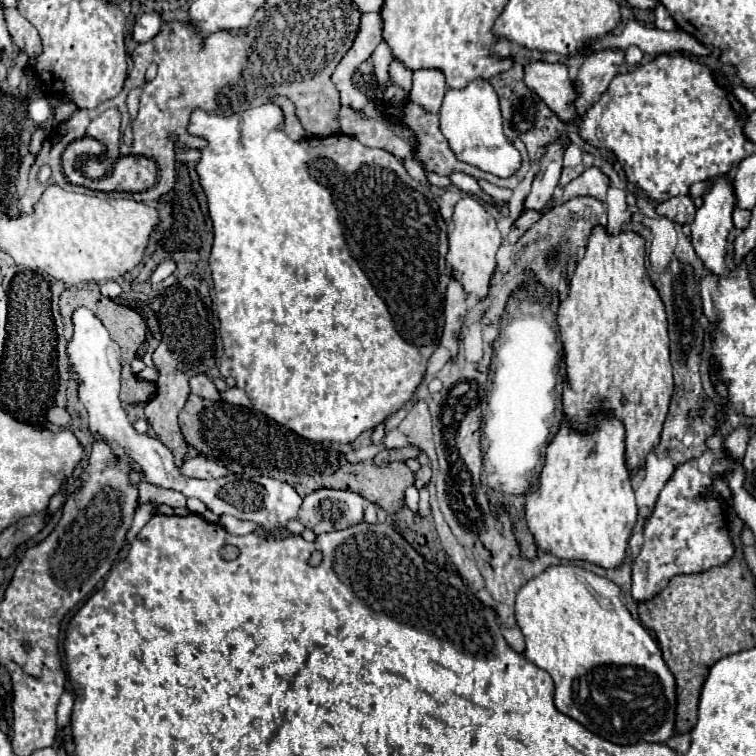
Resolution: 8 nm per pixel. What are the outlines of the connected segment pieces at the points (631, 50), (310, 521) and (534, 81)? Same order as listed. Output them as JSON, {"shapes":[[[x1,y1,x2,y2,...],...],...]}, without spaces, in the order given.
{"shapes":[[[631,45,631,47,627,47,627,49,625,49,625,63,627,63,627,65,631,65,631,67,635,67,637,63,641,63,643,55,645,55,645,53,643,53,639,47]],[[317,489,303,499,299,521,317,535,347,529,363,521,363,497,353,491]],[[533,61,525,67,525,83,547,103,551,111,557,113,561,121,573,121,575,91,567,75,567,65]]]}

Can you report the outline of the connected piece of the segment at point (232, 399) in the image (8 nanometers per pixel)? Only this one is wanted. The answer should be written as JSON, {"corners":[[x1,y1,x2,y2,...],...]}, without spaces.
{"corners":[[237,387,227,389,227,391,221,391,221,399,227,401,227,403,233,403,233,405,245,405,245,407,249,405,247,395,241,389,237,389]]}

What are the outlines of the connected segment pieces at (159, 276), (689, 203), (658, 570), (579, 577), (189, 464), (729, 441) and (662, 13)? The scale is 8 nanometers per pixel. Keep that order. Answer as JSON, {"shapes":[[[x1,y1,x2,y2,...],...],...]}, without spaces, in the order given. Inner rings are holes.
{"shapes":[[[165,259,165,261,163,261,163,263,153,271,153,275,151,275,153,291,157,289,157,283,159,283,159,281,163,281,163,279,165,279,165,277,169,277,171,273,175,273,175,267,177,267,177,265,175,265,175,261,173,261,173,259]],[[683,195,683,197,673,197,669,201,663,201,657,205,657,213,675,221,675,223,691,223,693,217,695,217,695,205,693,205,693,199,689,195]],[[687,461,675,469,673,477,659,493,643,531,645,545,633,563,631,595,635,601,653,599,675,575,701,573,715,565,723,565,733,557,735,549,727,531,725,503,715,497,701,497,709,487,711,477,697,469,697,461]],[[551,565,547,567,543,573,539,573,537,577,533,577,531,581,527,581,521,591,517,593,517,605,515,605,515,619,517,619,517,625,521,627,523,635,525,635,525,657,535,663,539,669,547,671,553,681,555,681,555,707,579,721,583,727,587,727,591,733,599,735,599,737,605,737,607,741,611,743,617,743,617,745,631,745,631,743,637,743,637,741,649,741,649,743,665,743,671,735,673,735,673,723,675,723,675,679,671,675,671,671,667,669,663,657,661,657,661,649,657,647,655,639,649,635,649,631,631,617,631,613,627,611,627,607,621,603,619,599,619,585,613,583,611,579,607,577,599,577,591,571,585,571,581,567,575,567,575,565],[601,599,607,599,611,605,605,607,601,605]],[[187,457,181,465,181,475,195,479,215,479,227,475,227,469,219,461,209,461,205,457]],[[737,429,733,431,727,439,725,439,725,451,727,455,731,455,731,459,743,459,745,455,745,447,749,441,749,431,747,429]],[[659,5,659,7,655,9,655,27,657,27,657,29,663,29,663,31,675,31,675,29,677,29,675,21,671,19,671,15,665,11,663,5]]]}

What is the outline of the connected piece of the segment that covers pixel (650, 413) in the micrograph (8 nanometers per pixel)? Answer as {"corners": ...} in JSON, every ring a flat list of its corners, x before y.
{"corners":[[595,225,593,231,591,231,591,237,589,237,589,243,585,247,585,255,583,259,575,265,575,273,569,281,569,291,567,291,567,297,565,301,561,301,559,305,559,315,557,315,557,321,559,321,559,331,561,331,561,341,563,341,563,349,565,349,565,389,563,389,563,409,565,409,565,415,575,423,575,427,579,429,585,429,591,425,593,417,591,413,595,409,601,409,601,411,609,411,611,415,615,415,617,419,621,419,625,423,625,443,627,443,627,465,631,469,639,467,643,461,645,461,645,455,649,451,653,451,653,447,659,443,659,435,661,435,661,427,663,427,663,421,667,417,667,409,669,409,669,401,671,401,671,395,673,395,673,373,671,373,671,361,669,361,669,333,667,333,667,315,665,315,665,307,663,307,663,301,661,301,661,295,659,291,655,289,653,281,649,279,647,275,647,269,645,269,645,239,639,235,639,233,633,233,633,231,621,231,617,235,609,233,603,225]]}

